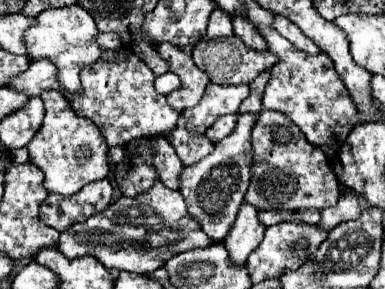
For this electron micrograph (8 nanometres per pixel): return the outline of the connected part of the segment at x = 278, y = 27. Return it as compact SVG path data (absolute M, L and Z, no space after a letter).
M276 16L274 22L272 22L272 28L274 28L278 34L282 34L286 40L290 40L296 48L300 48L300 50L304 50L304 52L308 52L308 54L320 52L320 48L318 48L308 36L304 36L304 34L300 32L300 28L298 28L296 24L292 24L288 18Z

